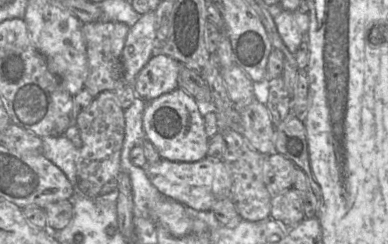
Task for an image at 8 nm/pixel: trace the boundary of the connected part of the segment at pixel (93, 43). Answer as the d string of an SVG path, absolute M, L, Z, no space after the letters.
M99 20L82 25L88 62L84 87L94 98L103 91L114 91L117 82L123 79L124 67L121 56L129 29L128 25L115 21Z

